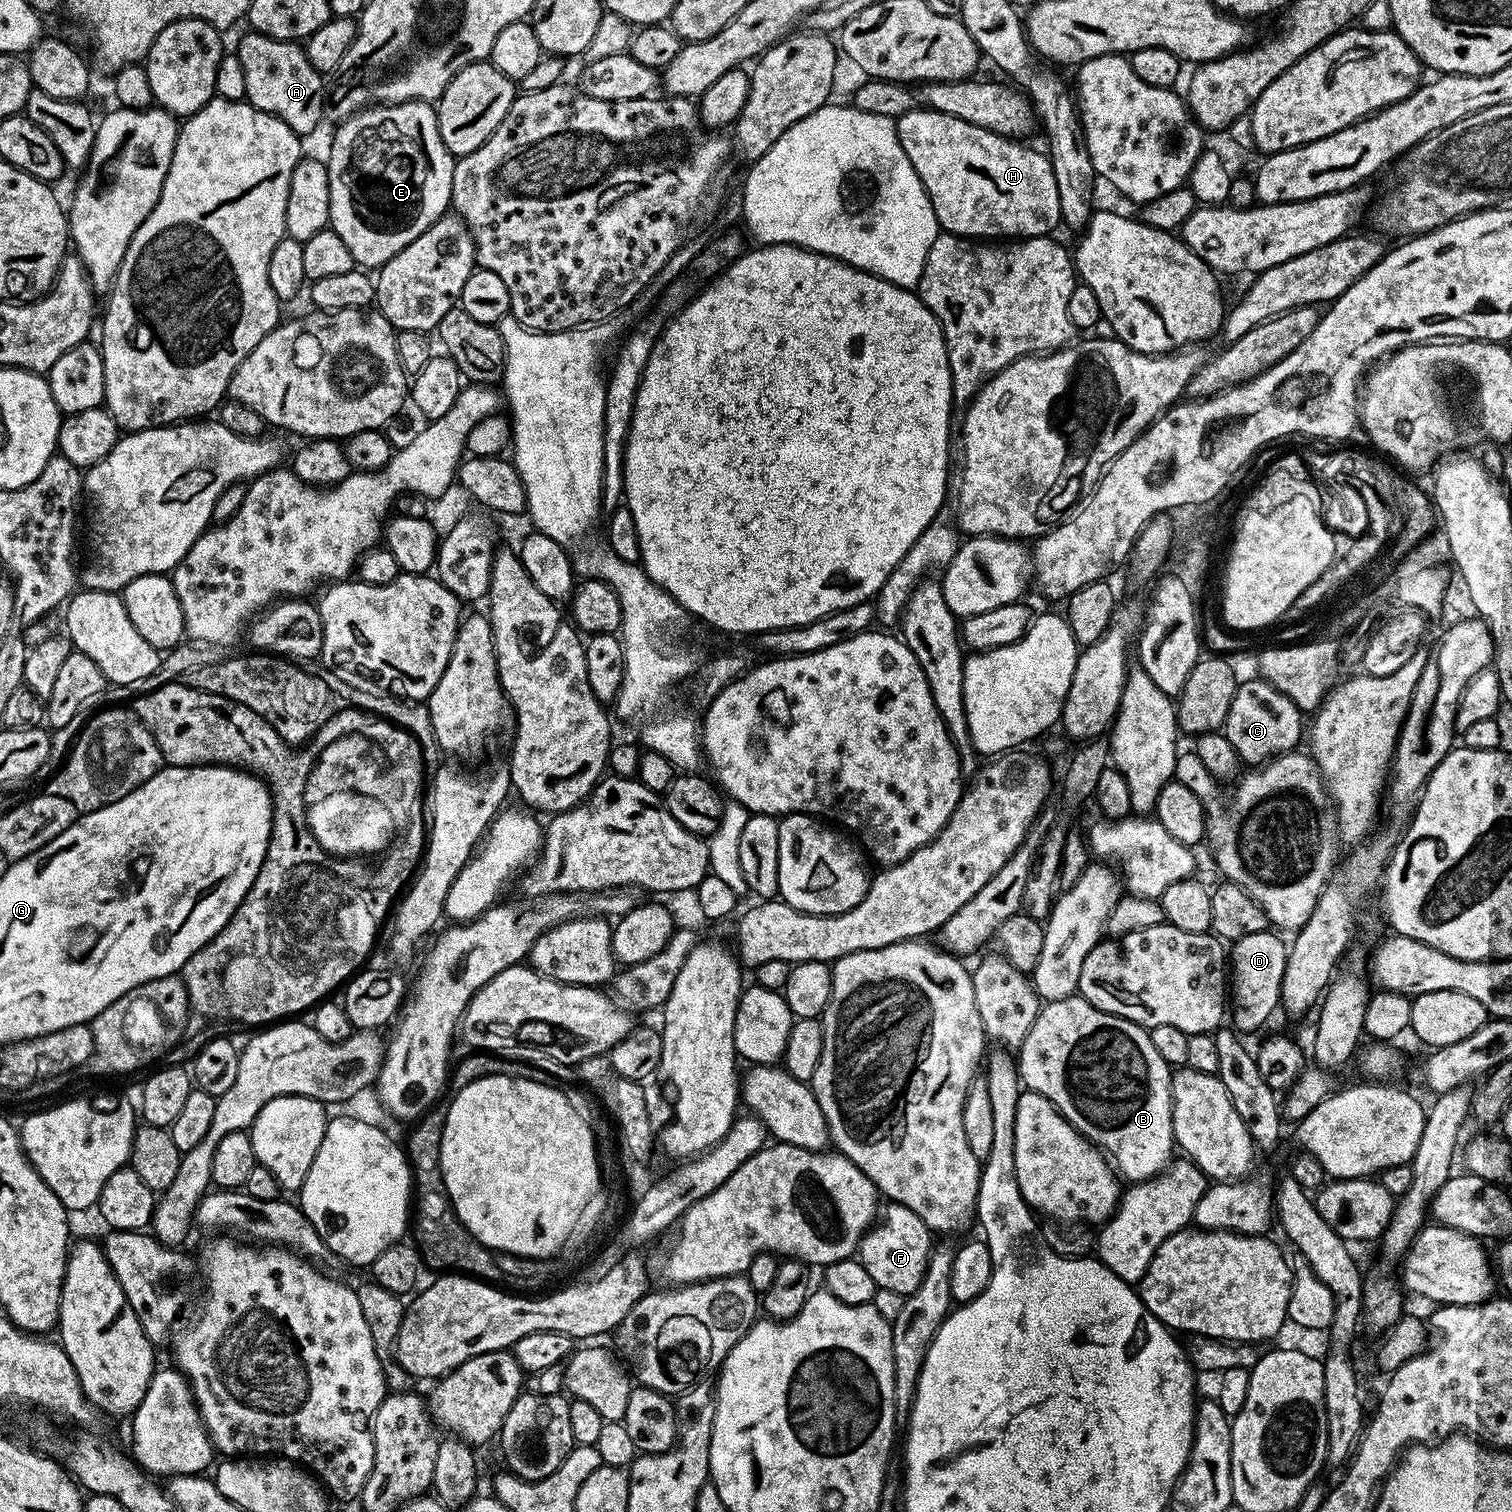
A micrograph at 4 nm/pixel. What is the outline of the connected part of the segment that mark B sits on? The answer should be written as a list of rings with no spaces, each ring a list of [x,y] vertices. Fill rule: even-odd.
[[[1075,994],[1058,1001],[1045,1003],[1040,1009],[1038,1018],[1034,1018],[1034,1026],[1030,1026],[1030,1034],[1026,1034],[1026,1038],[1018,1049],[1018,1067],[1023,1087],[1027,1091],[1037,1092],[1046,1097],[1057,1112],[1062,1113],[1084,1137],[1091,1140],[1101,1152],[1107,1155],[1117,1173],[1128,1182],[1150,1180],[1152,1177],[1160,1175],[1174,1159],[1176,1135],[1172,1129],[1173,1069],[1158,1055],[1158,1050],[1154,1050],[1154,1042],[1150,1042],[1148,1033],[1149,1029],[1142,1027],[1141,1024],[1135,1024],[1121,1016],[1098,1010],[1093,1004],[1086,1002],[1083,996]]]

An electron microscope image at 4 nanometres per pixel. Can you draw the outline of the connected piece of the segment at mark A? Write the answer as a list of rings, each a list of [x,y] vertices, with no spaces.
[[[251,30],[245,31],[245,36],[241,38],[240,45],[234,48],[234,54],[238,58],[238,62],[242,62],[242,74],[246,77],[246,100],[247,103],[253,104],[258,110],[262,110],[271,116],[277,116],[282,122],[286,122],[286,126],[290,126],[290,130],[294,130],[296,135],[304,138],[307,137],[307,132],[312,132],[320,124],[320,119],[323,121],[326,116],[326,80],[316,67],[310,62],[307,51],[295,40],[279,40],[278,38],[270,38],[264,36],[261,32]]]

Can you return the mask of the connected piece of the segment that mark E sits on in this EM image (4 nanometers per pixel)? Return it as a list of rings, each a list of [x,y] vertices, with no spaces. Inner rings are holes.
[[[407,100],[401,104],[377,104],[339,121],[326,163],[330,178],[330,231],[346,242],[353,261],[361,269],[378,270],[434,221],[449,211],[452,203],[452,175],[456,160],[446,150],[438,130],[436,109],[426,100]]]

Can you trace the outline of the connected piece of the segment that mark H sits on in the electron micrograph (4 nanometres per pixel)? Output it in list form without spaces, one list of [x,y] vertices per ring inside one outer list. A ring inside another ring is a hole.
[[[917,110],[908,112],[896,121],[896,133],[902,142],[902,150],[906,150],[906,158],[914,166],[914,170],[919,174],[922,186],[934,206],[934,214],[938,218],[941,229],[952,232],[955,236],[966,236],[969,238],[1027,238],[1029,236],[1046,236],[1055,233],[1055,228],[1061,223],[1059,212],[1059,198],[1057,183],[1054,180],[1054,170],[1052,169],[1049,157],[1043,151],[1035,152],[1032,148],[1027,148],[1027,143],[1017,142],[1007,136],[999,136],[990,130],[982,130],[970,122],[962,122],[962,118],[947,116],[941,112],[931,110]]]

